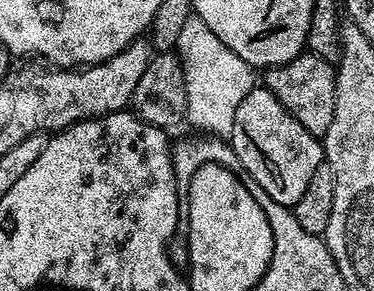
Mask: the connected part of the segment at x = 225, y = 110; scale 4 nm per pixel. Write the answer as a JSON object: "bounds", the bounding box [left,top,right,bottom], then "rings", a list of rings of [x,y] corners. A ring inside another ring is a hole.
{"bounds":[175,17,257,141],"rings":[[[194,17],[185,20],[181,25],[181,33],[177,33],[175,51],[179,60],[183,62],[183,72],[185,73],[186,122],[188,124],[191,122],[196,127],[194,130],[204,136],[218,137],[224,141],[230,140],[233,133],[233,117],[237,114],[237,105],[241,105],[241,101],[245,101],[245,97],[249,97],[251,90],[257,86],[256,72],[237,53],[233,53],[233,50],[227,48],[225,43],[205,25],[205,21]]]}

